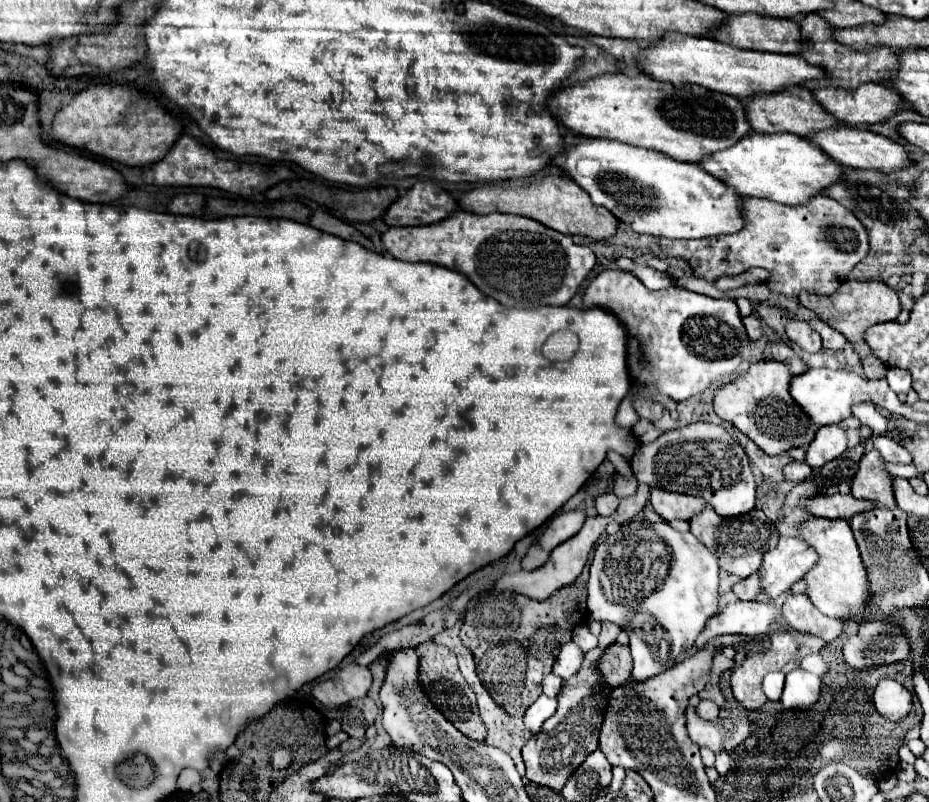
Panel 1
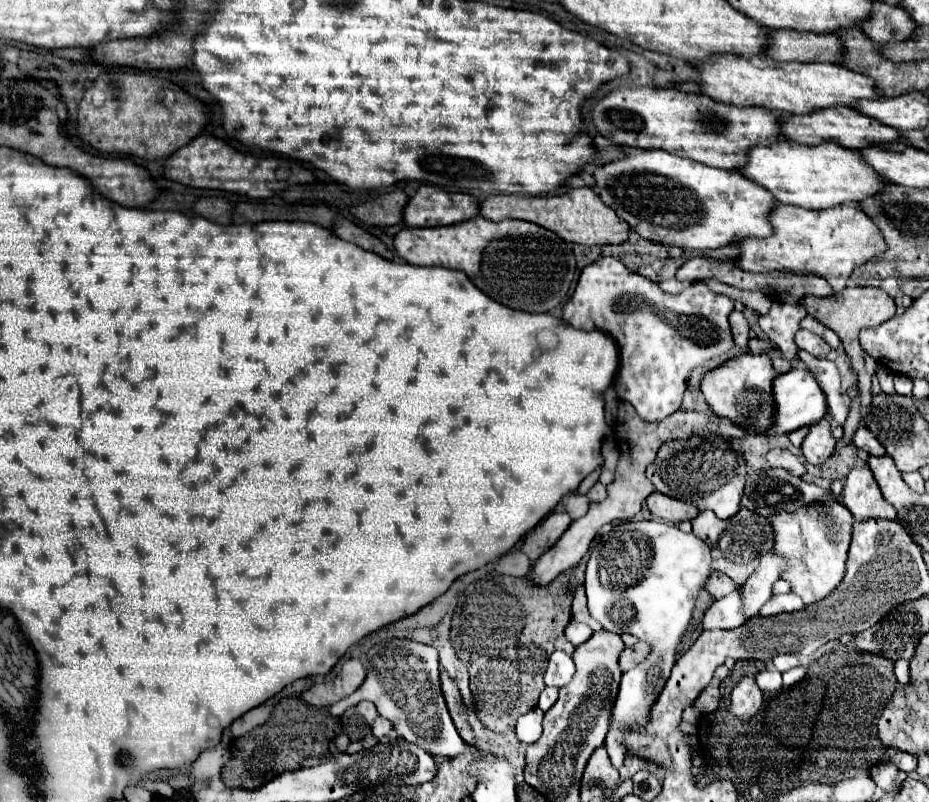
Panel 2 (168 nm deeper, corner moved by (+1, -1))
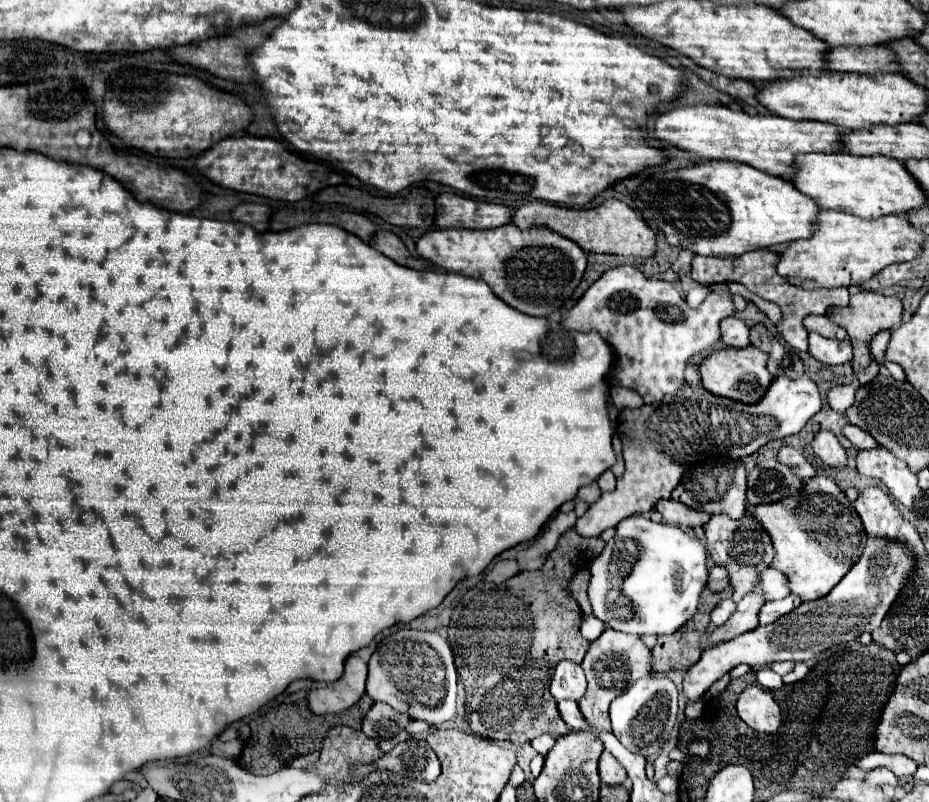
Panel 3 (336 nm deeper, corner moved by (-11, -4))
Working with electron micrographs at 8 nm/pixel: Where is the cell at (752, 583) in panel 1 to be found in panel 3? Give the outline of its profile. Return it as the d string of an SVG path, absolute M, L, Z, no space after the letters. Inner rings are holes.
M713 566L709 568L709 580L707 580L707 588L713 592L721 592L725 586L729 586L727 580L727 572L721 566Z

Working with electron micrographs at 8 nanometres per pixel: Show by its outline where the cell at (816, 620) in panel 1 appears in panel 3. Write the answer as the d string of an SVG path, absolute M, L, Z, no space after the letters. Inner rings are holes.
M789 594L789 596L783 598L783 600L765 602L763 608L759 610L759 626L767 626L767 624L775 622L777 618L781 618L781 616L785 616L787 612L795 610L799 604L801 604L801 598L799 598L799 596L793 596L793 594Z

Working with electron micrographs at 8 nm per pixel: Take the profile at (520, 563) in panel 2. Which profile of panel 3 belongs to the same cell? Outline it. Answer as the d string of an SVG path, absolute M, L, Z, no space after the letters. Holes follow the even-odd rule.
M499 560L491 568L491 572L485 576L485 580L487 582L493 582L493 584L501 584L501 582L509 580L511 576L515 576L517 572L519 572L519 568L517 568L517 562L515 560Z

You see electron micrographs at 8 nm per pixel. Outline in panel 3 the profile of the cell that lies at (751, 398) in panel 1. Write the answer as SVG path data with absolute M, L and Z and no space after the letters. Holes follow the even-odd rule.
M755 346L723 348L723 350L715 350L703 358L703 362L699 364L699 376L701 376L703 388L707 388L709 392L731 398L731 400L755 404L757 400L763 398L763 394L767 392L767 388L773 380L771 372L767 370L765 364L767 364L767 354Z

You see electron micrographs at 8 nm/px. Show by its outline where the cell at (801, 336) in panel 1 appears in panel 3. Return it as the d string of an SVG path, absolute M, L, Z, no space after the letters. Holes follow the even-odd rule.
M815 332L809 334L809 354L827 366L849 362L849 342L823 338Z

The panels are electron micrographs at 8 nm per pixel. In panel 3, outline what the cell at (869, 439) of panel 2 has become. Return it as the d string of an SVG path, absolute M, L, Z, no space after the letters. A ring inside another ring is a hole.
M847 424L845 428L843 428L843 434L845 434L845 438L855 446L855 448L859 448L859 450L869 450L869 448L875 448L877 446L877 442L867 434L867 432L863 432L861 428L857 428L857 426L851 426L851 424Z

